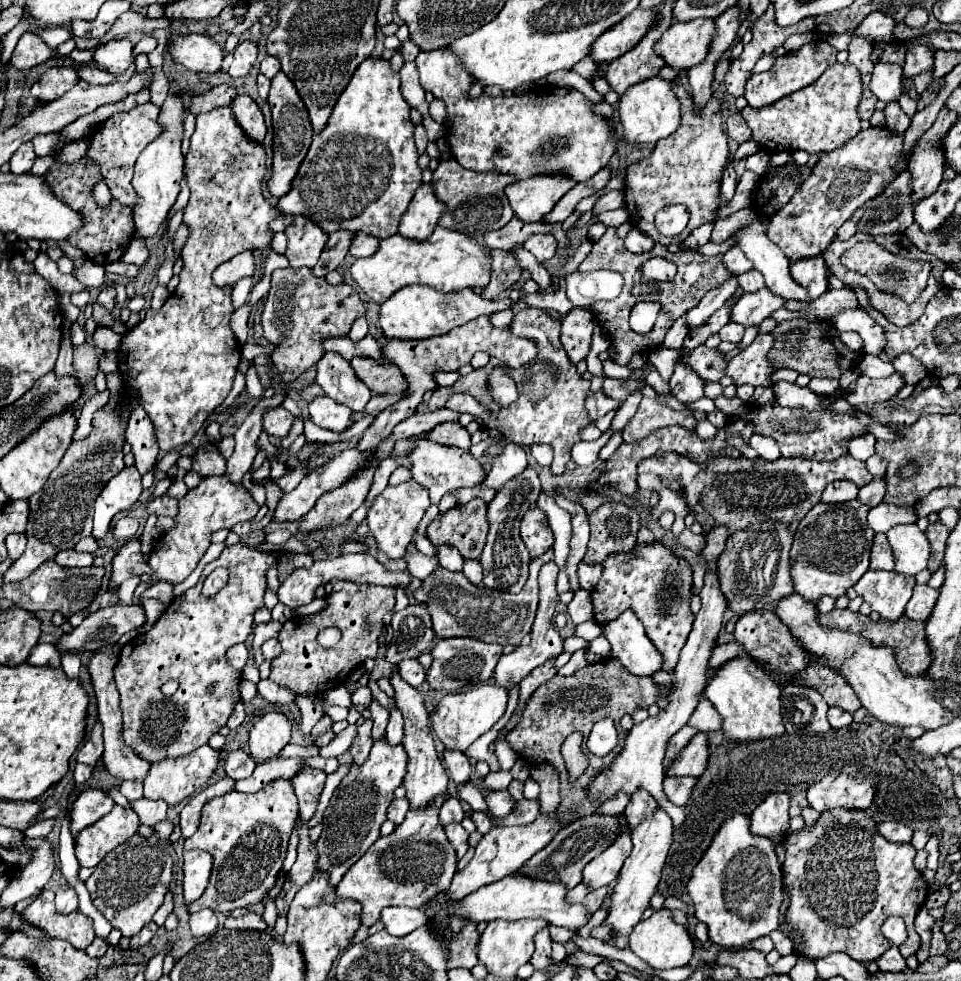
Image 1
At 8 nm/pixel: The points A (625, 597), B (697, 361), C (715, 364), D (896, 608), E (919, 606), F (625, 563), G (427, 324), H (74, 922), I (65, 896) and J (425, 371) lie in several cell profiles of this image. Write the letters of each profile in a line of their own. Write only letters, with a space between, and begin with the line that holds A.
A F
B C
D
E
G
H
I
J

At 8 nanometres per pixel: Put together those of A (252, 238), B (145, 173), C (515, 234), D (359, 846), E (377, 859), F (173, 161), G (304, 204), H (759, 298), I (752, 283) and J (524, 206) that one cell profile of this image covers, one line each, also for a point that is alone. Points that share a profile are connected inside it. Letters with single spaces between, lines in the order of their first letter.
A
B F
C
D
E
G
H
I
J

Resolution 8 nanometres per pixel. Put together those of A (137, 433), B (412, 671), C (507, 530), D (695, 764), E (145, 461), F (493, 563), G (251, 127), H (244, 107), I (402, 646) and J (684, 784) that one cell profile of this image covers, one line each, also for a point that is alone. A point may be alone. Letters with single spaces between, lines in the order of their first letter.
A E
B
C F
D
G H
I
J

